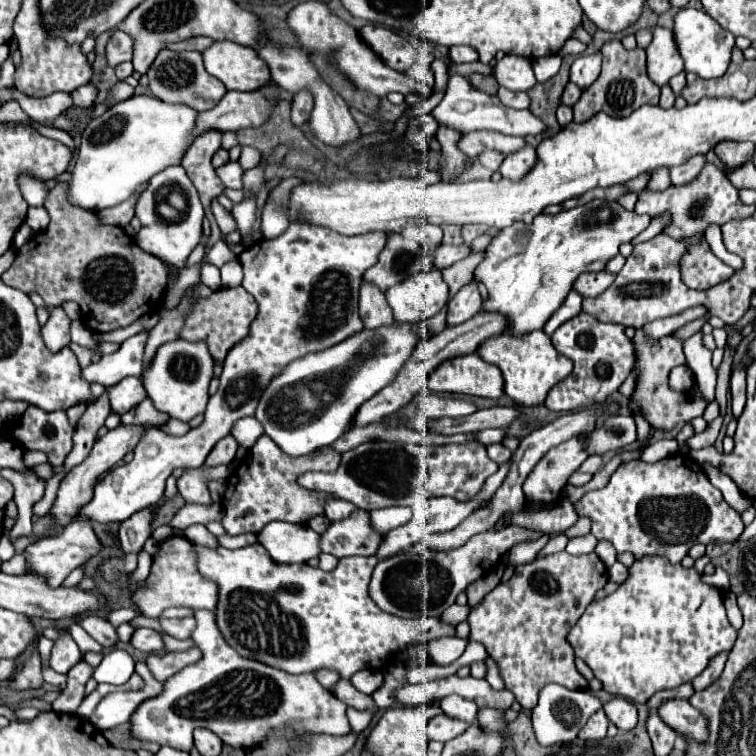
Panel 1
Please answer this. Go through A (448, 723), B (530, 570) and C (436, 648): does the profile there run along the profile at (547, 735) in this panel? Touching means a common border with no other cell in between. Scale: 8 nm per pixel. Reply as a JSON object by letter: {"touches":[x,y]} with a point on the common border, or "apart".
{"A":"apart","B":{"touches":[560,685]},"C":"apart"}

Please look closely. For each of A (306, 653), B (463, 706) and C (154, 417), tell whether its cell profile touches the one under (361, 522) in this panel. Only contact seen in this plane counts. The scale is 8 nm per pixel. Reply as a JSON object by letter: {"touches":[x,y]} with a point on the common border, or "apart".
{"A":{"touches":[357,555]},"B":"apart","C":"apart"}

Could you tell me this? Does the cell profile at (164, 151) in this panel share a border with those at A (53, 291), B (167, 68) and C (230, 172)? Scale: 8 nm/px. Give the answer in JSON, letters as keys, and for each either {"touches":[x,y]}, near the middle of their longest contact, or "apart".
{"A":{"touches":[76,204]},"B":{"touches":[176,103]},"C":"apart"}

